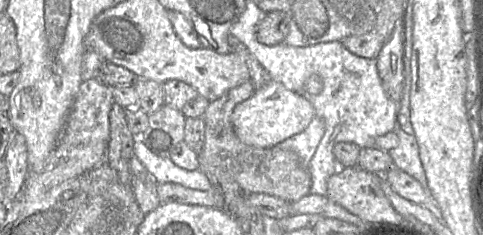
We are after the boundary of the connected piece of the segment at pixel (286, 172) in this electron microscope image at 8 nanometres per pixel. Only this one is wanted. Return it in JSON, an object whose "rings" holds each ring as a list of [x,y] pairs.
{"rings":[[[246,81],[223,94],[220,98],[209,102],[203,115],[205,122],[205,135],[202,149],[198,152],[199,170],[203,173],[225,172],[232,182],[244,194],[264,193],[279,197],[288,202],[296,202],[310,193],[310,173],[296,153],[290,150],[283,150],[279,147],[258,148],[242,143],[234,132],[231,116],[234,108],[241,102],[249,99],[255,91],[251,81]]]}

